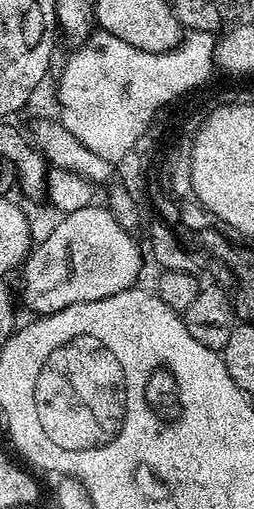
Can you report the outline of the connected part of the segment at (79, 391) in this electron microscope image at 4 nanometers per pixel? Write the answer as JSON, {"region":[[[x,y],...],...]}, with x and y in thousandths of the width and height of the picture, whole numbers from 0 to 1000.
{"region":[[[335,652],[209,680],[138,739],[130,802],[154,845],[169,845],[177,864],[209,868],[224,880],[327,884],[413,868],[492,809],[492,774],[461,699],[437,699],[398,684],[374,656]]]}

